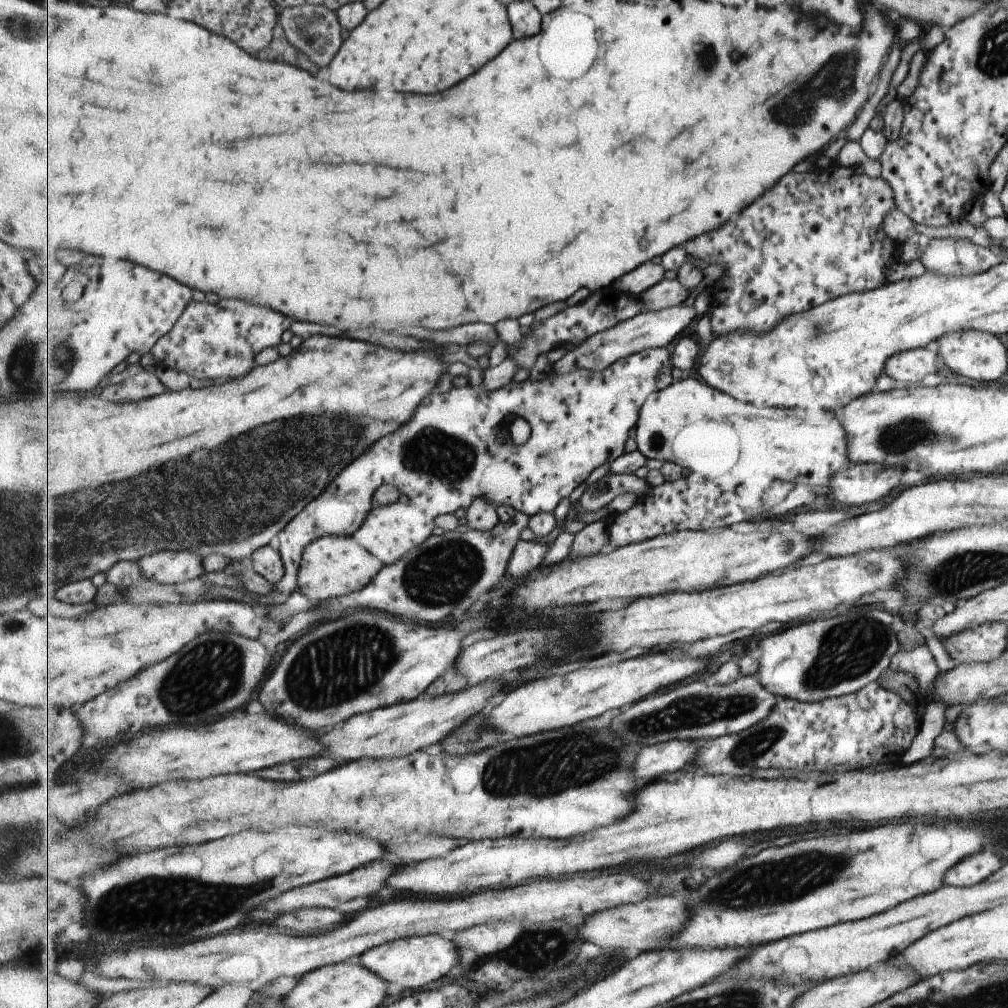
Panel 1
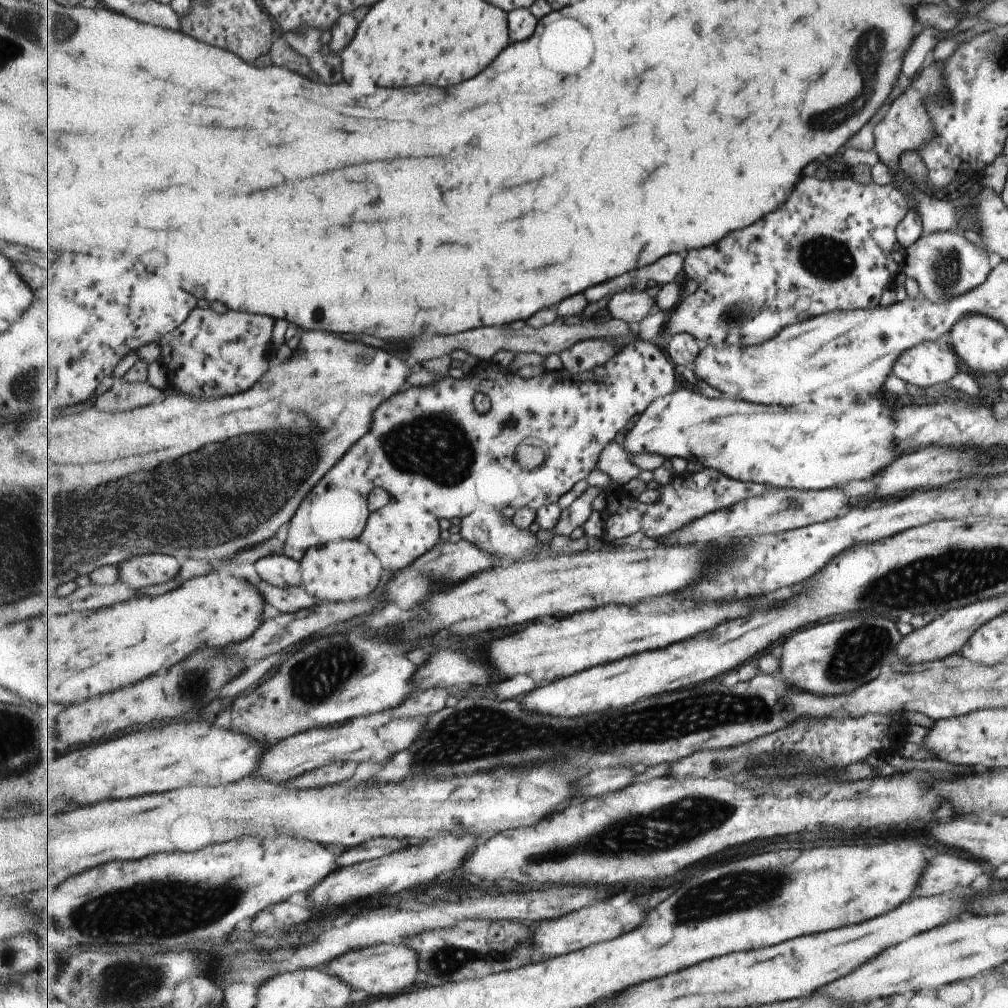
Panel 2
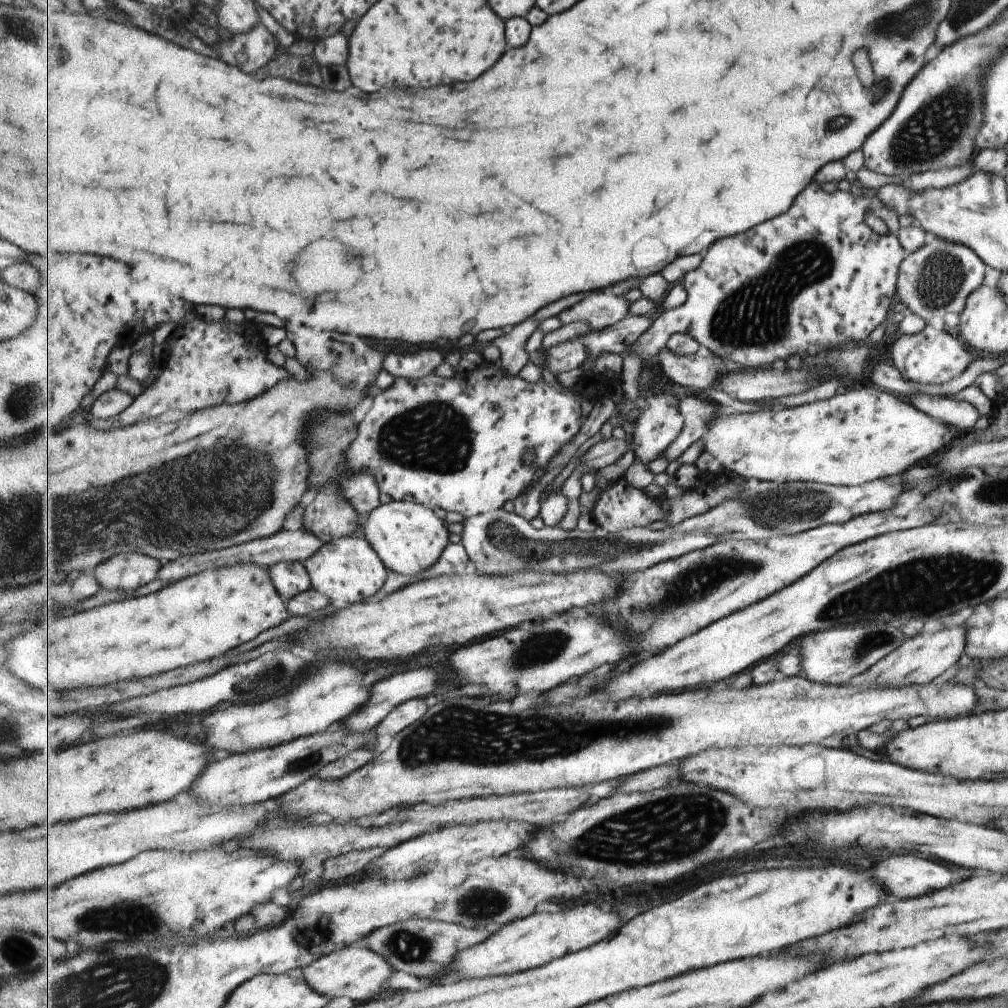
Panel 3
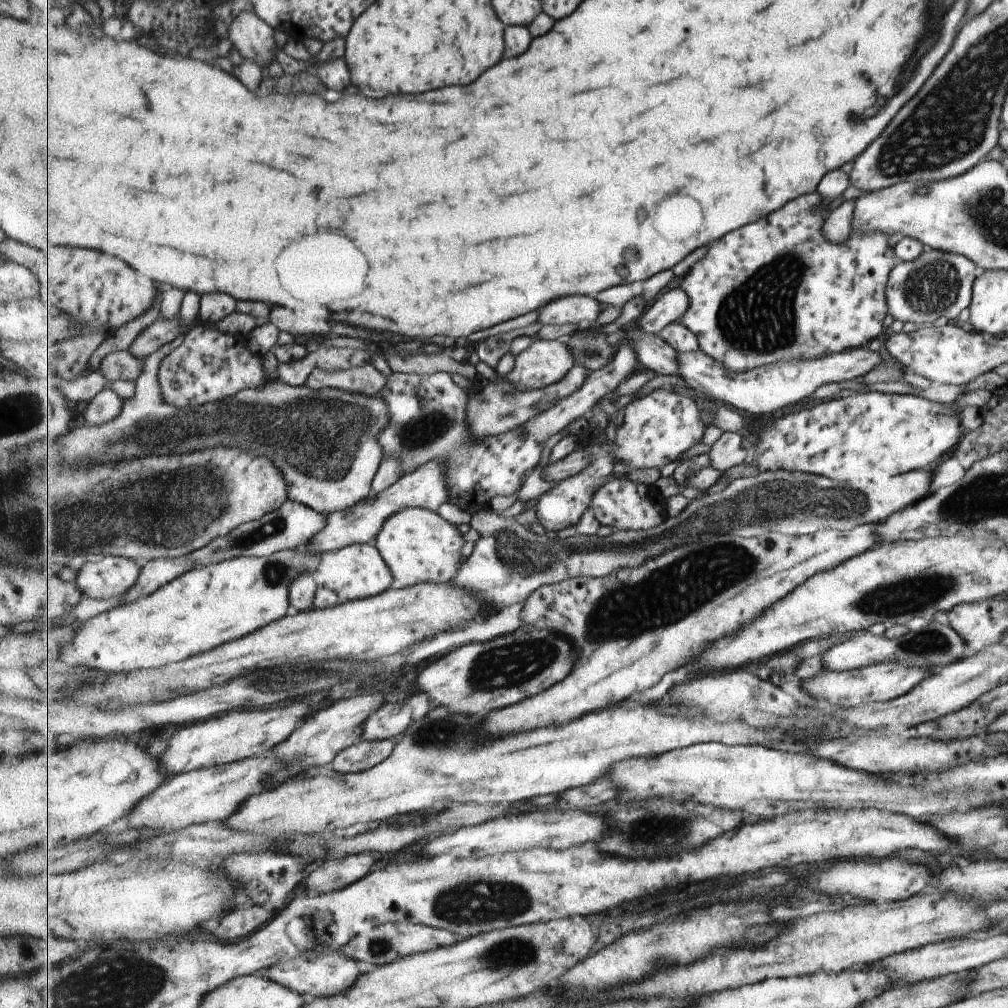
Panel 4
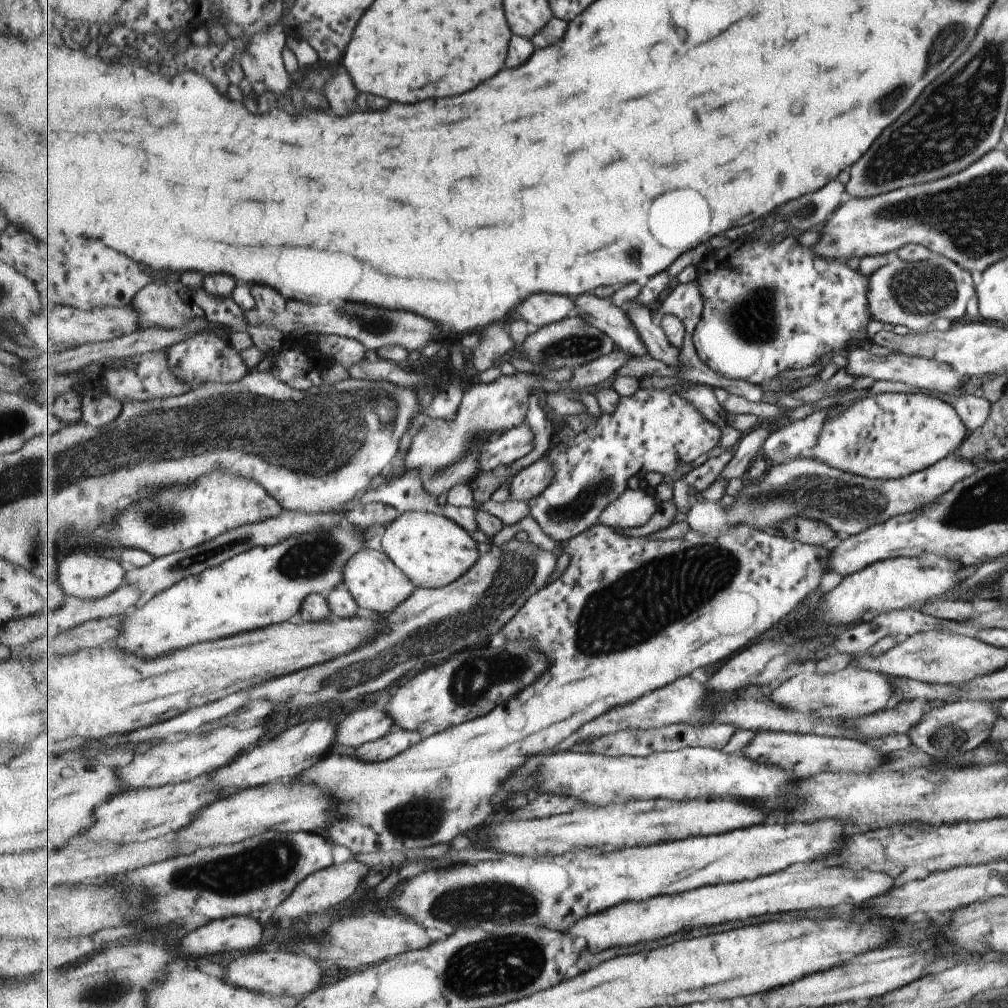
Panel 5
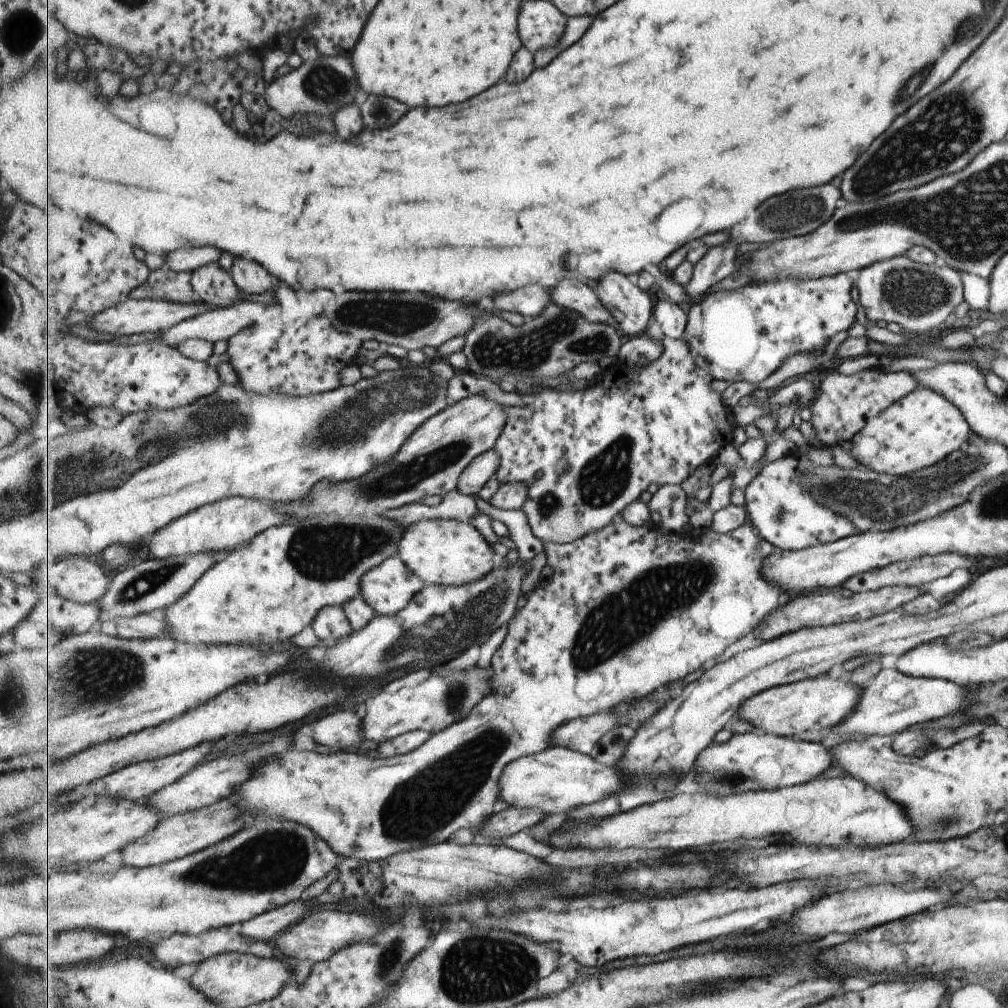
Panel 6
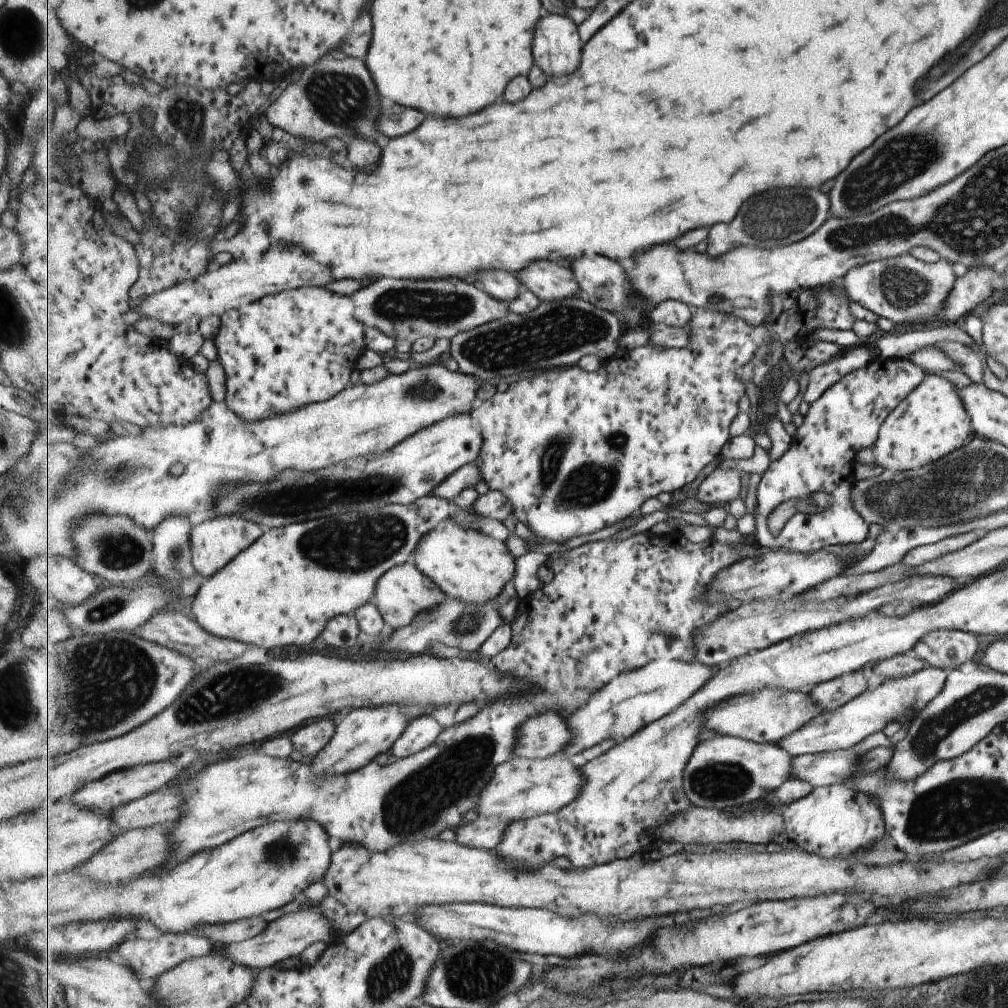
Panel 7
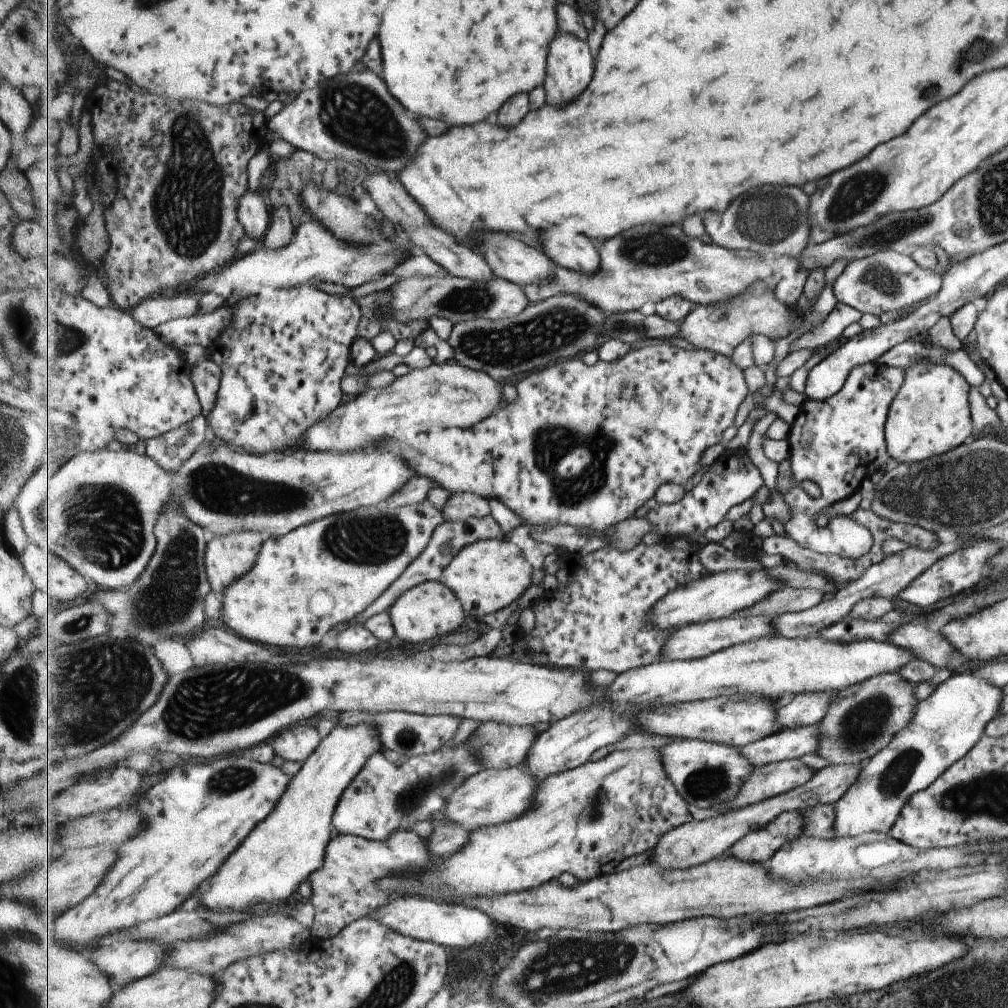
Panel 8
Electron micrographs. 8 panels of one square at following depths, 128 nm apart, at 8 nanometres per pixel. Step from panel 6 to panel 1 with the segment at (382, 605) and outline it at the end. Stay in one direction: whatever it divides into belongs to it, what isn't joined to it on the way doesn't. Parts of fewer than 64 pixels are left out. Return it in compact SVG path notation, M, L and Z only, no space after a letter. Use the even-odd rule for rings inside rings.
M354 535L321 537L304 550L298 574L298 589L311 602L320 604L364 589L373 582L384 565Z

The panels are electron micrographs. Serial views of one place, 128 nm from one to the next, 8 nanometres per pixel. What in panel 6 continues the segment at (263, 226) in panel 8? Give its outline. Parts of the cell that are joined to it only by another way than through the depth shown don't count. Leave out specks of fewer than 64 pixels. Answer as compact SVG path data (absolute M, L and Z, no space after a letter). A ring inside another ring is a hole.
M237 258L233 266L235 266L235 282L243 290L251 292L251 295L263 294L271 288L273 278L269 276L269 272L263 266L259 266L259 262L253 262L249 258L247 260L245 258Z

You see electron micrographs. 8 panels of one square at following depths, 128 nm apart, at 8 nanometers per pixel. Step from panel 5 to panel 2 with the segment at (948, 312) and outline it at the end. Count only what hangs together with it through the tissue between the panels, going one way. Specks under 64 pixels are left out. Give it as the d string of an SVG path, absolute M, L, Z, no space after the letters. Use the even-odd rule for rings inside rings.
M953 230L935 231L920 236L913 244L905 248L902 271L907 278L913 278L918 286L918 294L930 303L941 305L952 298L961 296L979 286L991 269L987 264L987 252L972 238Z

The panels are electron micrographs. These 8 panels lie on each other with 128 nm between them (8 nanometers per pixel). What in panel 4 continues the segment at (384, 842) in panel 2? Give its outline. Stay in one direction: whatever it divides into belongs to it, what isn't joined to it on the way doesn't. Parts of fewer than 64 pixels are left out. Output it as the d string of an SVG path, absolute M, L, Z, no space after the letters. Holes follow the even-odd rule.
M369 854L348 856L343 860L327 859L305 879L304 891L307 895L319 895L343 890L368 876L368 868L375 861Z

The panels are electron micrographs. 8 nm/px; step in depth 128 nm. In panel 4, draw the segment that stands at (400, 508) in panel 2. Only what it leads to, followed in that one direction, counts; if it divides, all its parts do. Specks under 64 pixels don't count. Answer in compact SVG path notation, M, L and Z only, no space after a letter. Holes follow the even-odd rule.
M405 508L387 518L373 544L388 563L393 578L396 578L402 587L425 582L447 582L447 580L451 582L458 576L463 566L461 562L461 552L465 546L463 534L443 516L425 508Z

